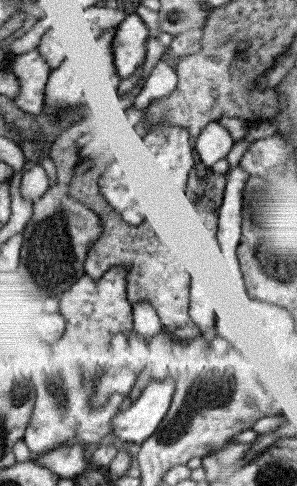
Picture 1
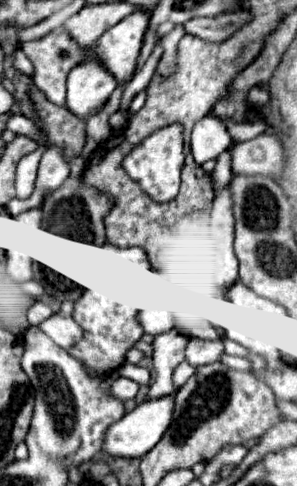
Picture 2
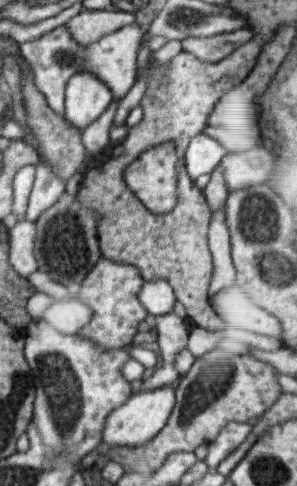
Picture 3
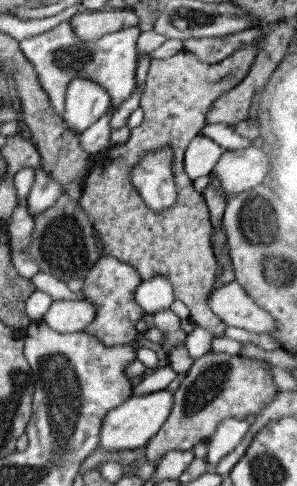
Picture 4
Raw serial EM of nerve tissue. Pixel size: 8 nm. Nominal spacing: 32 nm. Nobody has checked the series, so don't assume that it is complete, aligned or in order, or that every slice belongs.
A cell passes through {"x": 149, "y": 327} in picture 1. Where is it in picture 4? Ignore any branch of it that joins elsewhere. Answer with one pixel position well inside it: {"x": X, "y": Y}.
{"x": 153, "y": 295}

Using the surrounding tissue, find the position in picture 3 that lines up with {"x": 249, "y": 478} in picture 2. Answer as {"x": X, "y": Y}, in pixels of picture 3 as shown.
{"x": 256, "y": 456}

